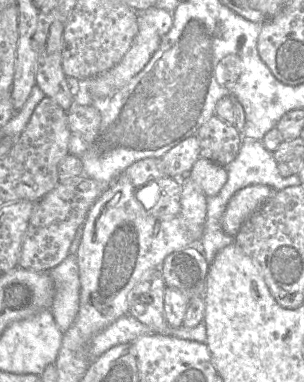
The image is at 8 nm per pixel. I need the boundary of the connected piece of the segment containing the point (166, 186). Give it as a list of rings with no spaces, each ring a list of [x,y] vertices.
[[[162,177],[147,182],[148,185],[156,184],[158,194],[156,202],[147,209],[147,213],[154,217],[176,216],[180,212],[181,181],[171,177]]]

